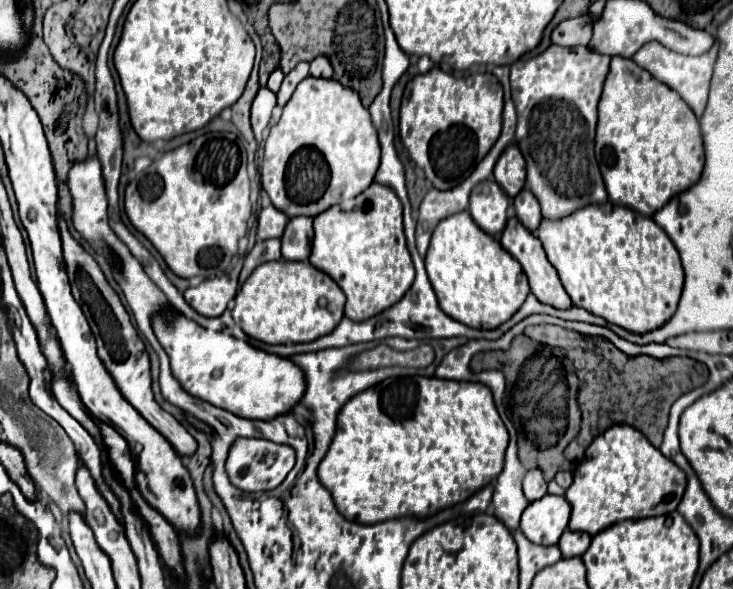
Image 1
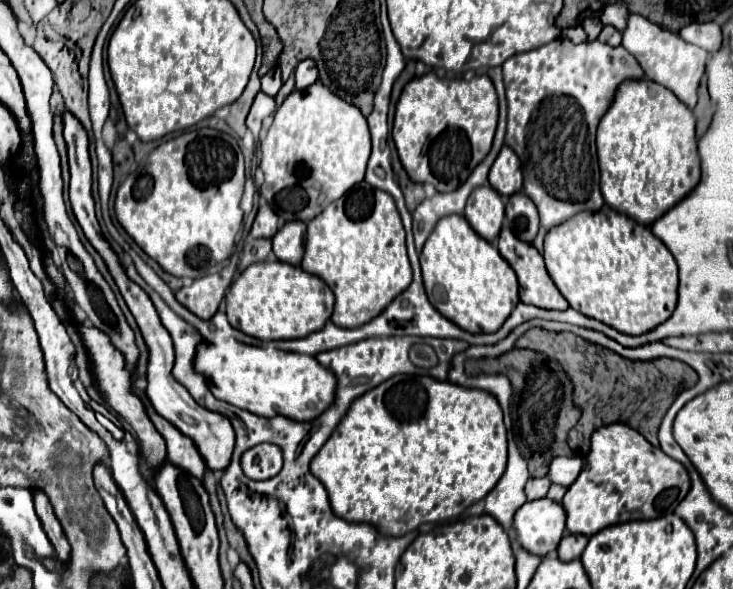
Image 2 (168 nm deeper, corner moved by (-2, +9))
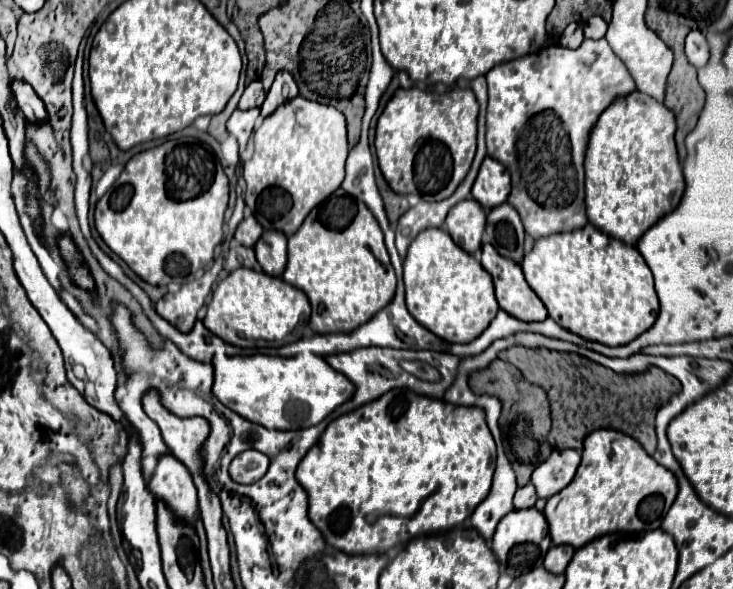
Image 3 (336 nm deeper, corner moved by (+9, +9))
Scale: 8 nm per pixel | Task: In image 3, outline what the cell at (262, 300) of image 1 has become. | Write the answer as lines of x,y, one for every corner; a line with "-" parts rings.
240,267
214,287
204,325
238,347
282,347
304,335
310,313
310,301
302,289
288,285
282,277

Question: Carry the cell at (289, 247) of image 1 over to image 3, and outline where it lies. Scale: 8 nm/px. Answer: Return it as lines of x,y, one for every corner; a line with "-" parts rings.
264,231
254,245
256,259
264,273
280,277
288,261
288,237
282,231

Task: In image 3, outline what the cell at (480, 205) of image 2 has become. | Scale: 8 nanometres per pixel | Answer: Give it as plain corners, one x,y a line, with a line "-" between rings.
472,197
454,205
446,219
446,229
450,231
450,237
476,259
480,259
484,227
486,227
486,211

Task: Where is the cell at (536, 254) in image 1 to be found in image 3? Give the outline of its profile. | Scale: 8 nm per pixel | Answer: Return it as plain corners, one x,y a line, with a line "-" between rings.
484,243
482,265
494,279
496,299
504,311
522,321
544,321
548,317
546,305
528,287
524,271
516,261
502,257
490,243

